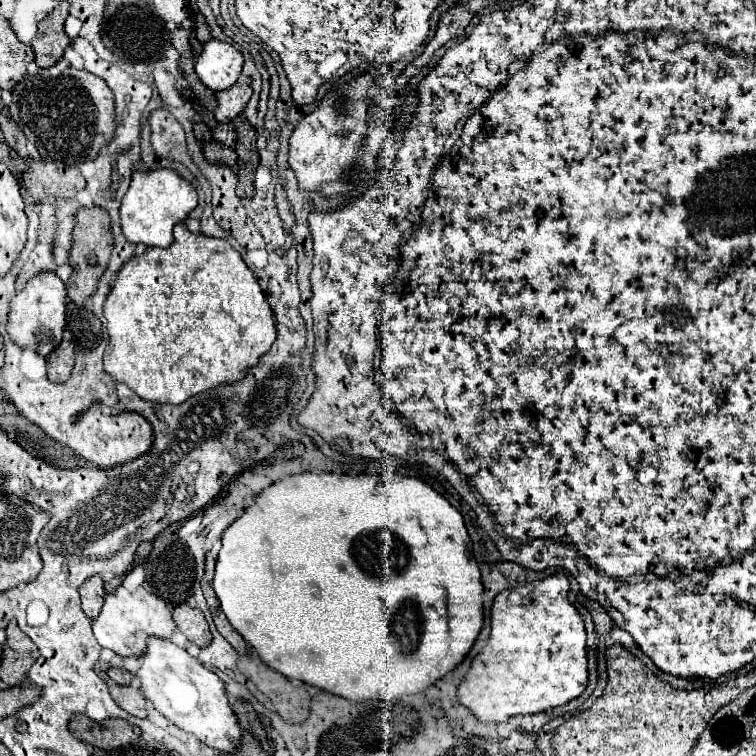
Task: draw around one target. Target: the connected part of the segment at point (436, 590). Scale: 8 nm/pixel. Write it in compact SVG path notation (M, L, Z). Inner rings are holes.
M302 472L286 476L262 490L254 504L234 520L222 534L222 548L216 558L212 588L220 600L220 608L230 624L242 634L242 638L256 648L260 658L276 672L344 696L352 702L360 700L396 700L404 694L422 692L444 674L456 668L472 648L476 636L482 630L482 582L476 558L472 556L472 542L468 538L462 514L442 498L432 486L414 476L402 474L332 474L332 472Z

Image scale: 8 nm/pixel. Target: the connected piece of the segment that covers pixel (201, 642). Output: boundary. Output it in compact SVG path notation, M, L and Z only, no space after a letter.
M182 602L182 604L178 604L174 608L172 618L176 620L178 628L188 636L190 642L198 644L200 648L204 648L204 646L210 644L212 634L210 634L208 622L206 622L206 618L204 618L204 614L202 614L200 608L192 608L186 602Z

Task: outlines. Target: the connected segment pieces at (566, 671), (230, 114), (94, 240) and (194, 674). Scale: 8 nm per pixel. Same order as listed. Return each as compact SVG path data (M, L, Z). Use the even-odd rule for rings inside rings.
M554 574L496 594L488 644L460 682L458 702L480 722L506 722L510 716L538 714L568 704L584 692L586 682L584 622L568 600L568 580Z
M240 82L228 90L216 92L216 110L214 110L216 120L220 124L228 124L232 118L236 118L244 110L250 96L252 96L252 88Z
M100 206L78 208L76 224L74 224L74 230L72 230L72 248L68 250L68 262L70 262L74 272L72 272L72 276L66 284L66 296L76 306L82 306L84 300L94 294L96 284L98 284L100 276L104 274L104 270L108 266L110 252L112 252L112 234L110 234L108 212Z
M148 638L146 652L142 654L142 666L136 672L140 678L140 692L152 706L164 714L178 728L194 734L198 740L216 748L218 752L236 752L236 742L242 736L242 728L230 708L224 694L224 682L208 670L198 658L192 658L184 648L164 638Z

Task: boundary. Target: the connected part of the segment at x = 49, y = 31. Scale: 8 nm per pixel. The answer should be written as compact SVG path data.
M60 2L40 24L38 34L32 40L32 48L36 54L36 64L40 68L48 68L62 58L68 38L64 34L64 20L68 16L68 2Z

